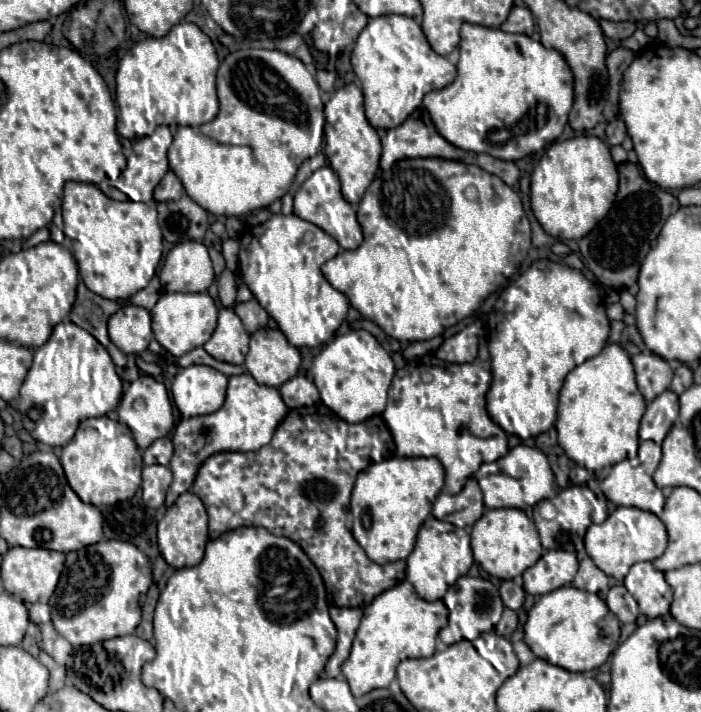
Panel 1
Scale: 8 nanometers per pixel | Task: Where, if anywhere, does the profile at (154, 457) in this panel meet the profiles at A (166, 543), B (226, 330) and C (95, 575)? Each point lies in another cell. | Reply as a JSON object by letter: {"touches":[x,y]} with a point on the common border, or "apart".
{"A":"apart","B":"apart","C":"apart"}

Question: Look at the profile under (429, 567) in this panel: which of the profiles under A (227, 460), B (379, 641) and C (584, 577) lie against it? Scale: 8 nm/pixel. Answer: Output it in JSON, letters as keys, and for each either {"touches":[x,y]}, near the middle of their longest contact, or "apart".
{"A":{"touches":[405,569]},"B":{"touches":[418,594]},"C":"apart"}

